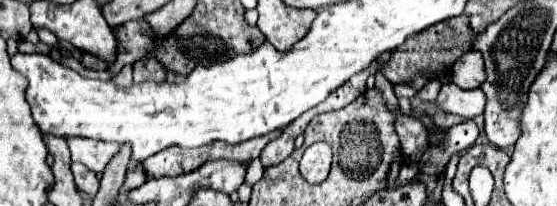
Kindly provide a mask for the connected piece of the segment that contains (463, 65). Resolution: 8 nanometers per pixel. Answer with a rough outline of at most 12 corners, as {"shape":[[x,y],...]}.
{"shape":[[468,51],[454,63],[452,81],[460,89],[484,83],[480,53]]}

